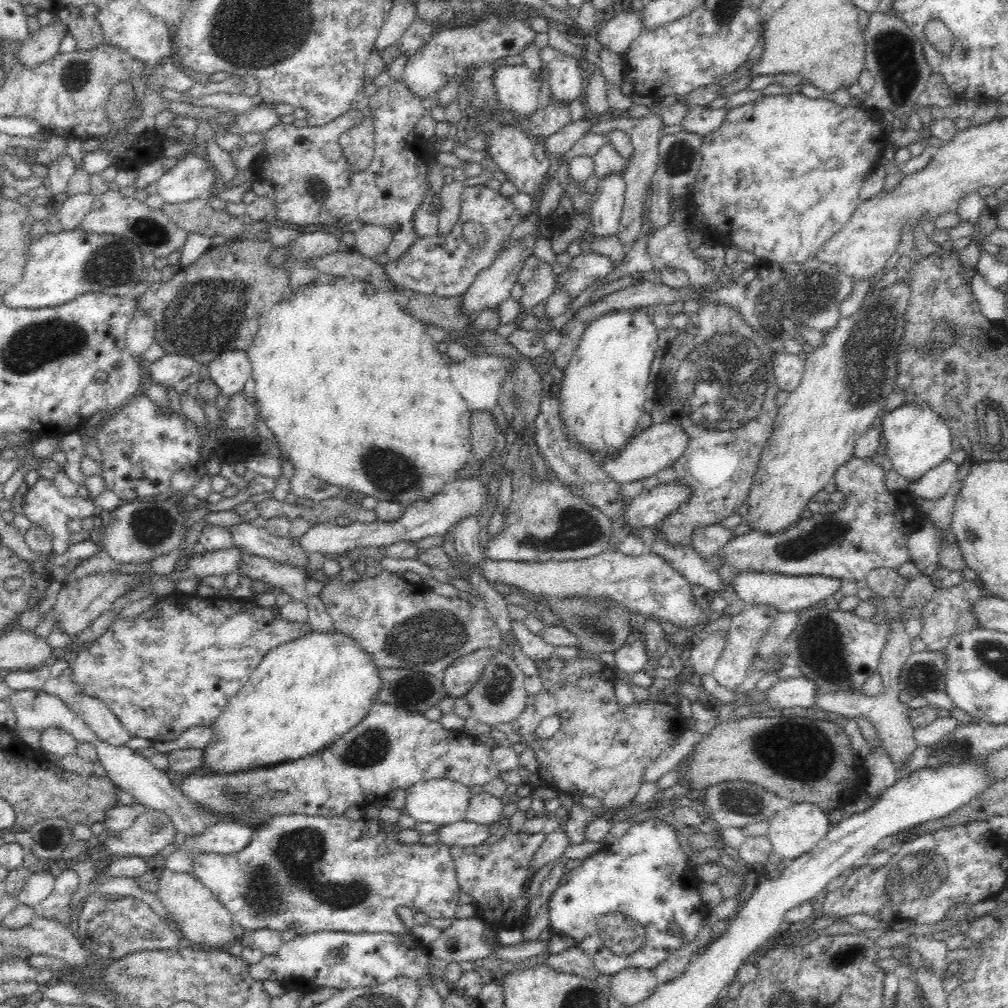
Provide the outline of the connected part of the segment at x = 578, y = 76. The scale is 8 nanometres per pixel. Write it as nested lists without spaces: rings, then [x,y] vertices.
[[[550,47],[540,48],[538,55],[548,65],[550,90],[556,100],[570,103],[582,97],[585,81],[574,58]]]

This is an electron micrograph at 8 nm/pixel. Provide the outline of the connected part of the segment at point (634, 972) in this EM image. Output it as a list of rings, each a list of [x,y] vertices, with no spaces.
[[[624,968],[612,975],[609,995],[624,1005],[635,1005],[654,994],[658,982],[651,970]]]

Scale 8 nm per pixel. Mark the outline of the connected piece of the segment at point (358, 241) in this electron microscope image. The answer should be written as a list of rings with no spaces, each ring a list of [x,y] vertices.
[[[365,224],[354,233],[354,237],[352,249],[374,259],[379,254],[386,254],[394,232],[380,225]]]

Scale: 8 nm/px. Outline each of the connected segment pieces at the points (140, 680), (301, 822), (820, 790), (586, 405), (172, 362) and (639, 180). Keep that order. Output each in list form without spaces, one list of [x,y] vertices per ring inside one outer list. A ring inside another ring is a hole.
[[[170,593],[162,597],[158,602],[150,608],[150,610],[138,614],[136,617],[124,619],[119,616],[102,636],[93,641],[86,650],[77,652],[70,660],[71,669],[73,670],[72,680],[80,690],[88,696],[100,699],[112,712],[118,717],[122,726],[131,734],[138,738],[147,738],[154,745],[162,747],[168,741],[176,740],[185,730],[198,725],[212,725],[220,716],[220,713],[227,706],[228,701],[246,684],[248,677],[262,660],[262,656],[270,650],[276,648],[282,643],[288,643],[292,640],[300,639],[302,636],[308,635],[313,628],[309,623],[288,622],[280,619],[278,615],[278,607],[263,608],[253,604],[249,599],[230,598],[225,594],[217,594],[215,596],[188,598],[186,602],[186,594]]]
[[[300,814],[282,815],[272,817],[264,822],[260,827],[253,830],[251,842],[239,852],[228,856],[220,854],[198,854],[194,858],[194,872],[191,874],[204,884],[208,890],[216,895],[218,901],[231,913],[232,921],[239,924],[247,931],[258,930],[260,928],[271,928],[272,930],[295,930],[298,935],[305,935],[311,932],[332,931],[332,932],[389,932],[395,935],[410,935],[408,928],[402,921],[399,908],[410,908],[414,913],[424,913],[429,919],[456,919],[455,915],[459,908],[460,898],[463,895],[455,872],[455,863],[451,856],[451,851],[444,844],[432,844],[421,846],[420,844],[400,844],[396,840],[397,832],[382,832],[380,824],[383,820],[378,818],[360,817],[359,820],[350,820],[345,815],[342,816],[306,816]]]
[[[750,714],[740,719],[730,719],[717,725],[690,752],[683,779],[690,782],[692,790],[705,790],[722,781],[743,780],[757,784],[772,791],[780,798],[788,798],[791,803],[810,803],[818,805],[828,814],[840,800],[848,800],[848,788],[856,784],[856,764],[860,764],[860,755],[853,753],[849,736],[842,725],[833,722],[830,716],[814,718],[791,717],[774,714],[769,717],[756,717]]]
[[[646,307],[614,310],[586,324],[578,342],[579,348],[563,372],[562,384],[555,389],[555,396],[562,405],[564,433],[572,442],[582,444],[594,455],[604,456],[618,452],[625,441],[634,436],[636,426],[644,414],[649,372],[659,349],[657,328],[652,322],[649,310]]]
[[[165,354],[150,366],[154,384],[162,384],[163,388],[173,389],[178,395],[184,395],[192,384],[196,384],[201,365],[190,356]]]
[[[652,112],[648,113],[643,118],[632,119],[626,114],[612,118],[602,117],[588,126],[588,132],[592,134],[605,134],[614,129],[623,130],[630,136],[633,144],[633,154],[629,158],[626,170],[623,172],[623,177],[626,181],[625,201],[619,220],[619,230],[616,234],[625,250],[630,249],[632,244],[638,240],[638,236],[642,233],[642,218],[640,217],[642,216],[642,202],[646,195],[648,183],[651,182],[658,166],[660,152],[659,142],[662,135],[662,126],[661,115],[656,115]]]

